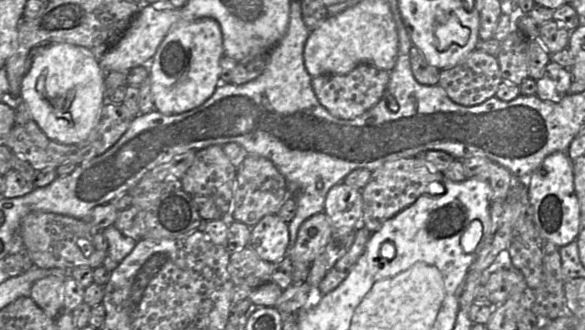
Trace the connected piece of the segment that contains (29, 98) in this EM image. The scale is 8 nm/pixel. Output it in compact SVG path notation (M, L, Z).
M52 43L32 57L21 83L20 97L43 132L61 144L86 140L98 125L105 105L105 84L99 60L85 47Z

